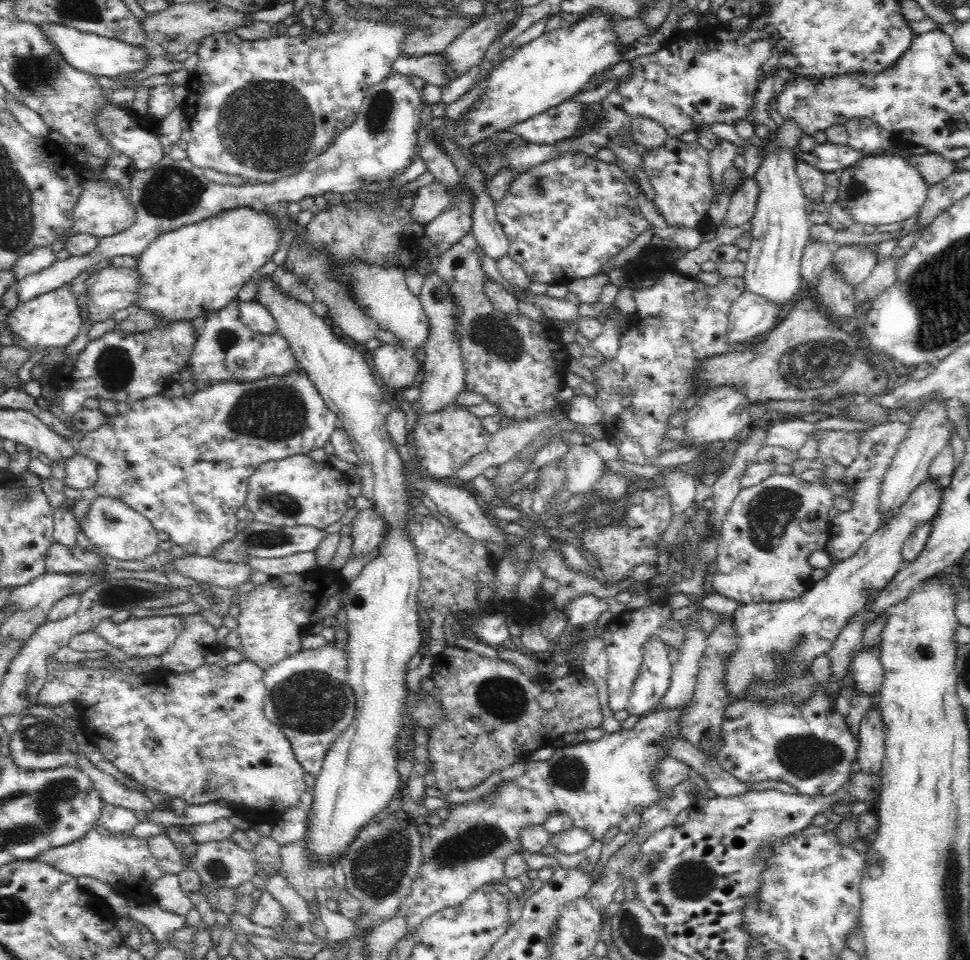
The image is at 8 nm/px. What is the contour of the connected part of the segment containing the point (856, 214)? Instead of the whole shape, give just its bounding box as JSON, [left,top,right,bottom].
[835,155,929,224]

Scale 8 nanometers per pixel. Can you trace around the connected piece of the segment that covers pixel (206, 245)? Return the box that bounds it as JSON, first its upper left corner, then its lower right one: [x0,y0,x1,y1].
[131,207,280,324]

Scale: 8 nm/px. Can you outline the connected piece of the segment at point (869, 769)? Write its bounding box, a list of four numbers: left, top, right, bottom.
[855,705,885,774]

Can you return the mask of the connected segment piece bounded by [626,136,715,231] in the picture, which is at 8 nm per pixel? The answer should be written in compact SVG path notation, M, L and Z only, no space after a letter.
M628 139L626 147L642 155L642 169L656 191L653 200L659 214L670 226L687 226L699 231L712 228L706 212L715 197L713 182L710 178L709 151L704 149L698 141L684 142L682 139L669 139L664 146L656 150L646 150L643 146Z

